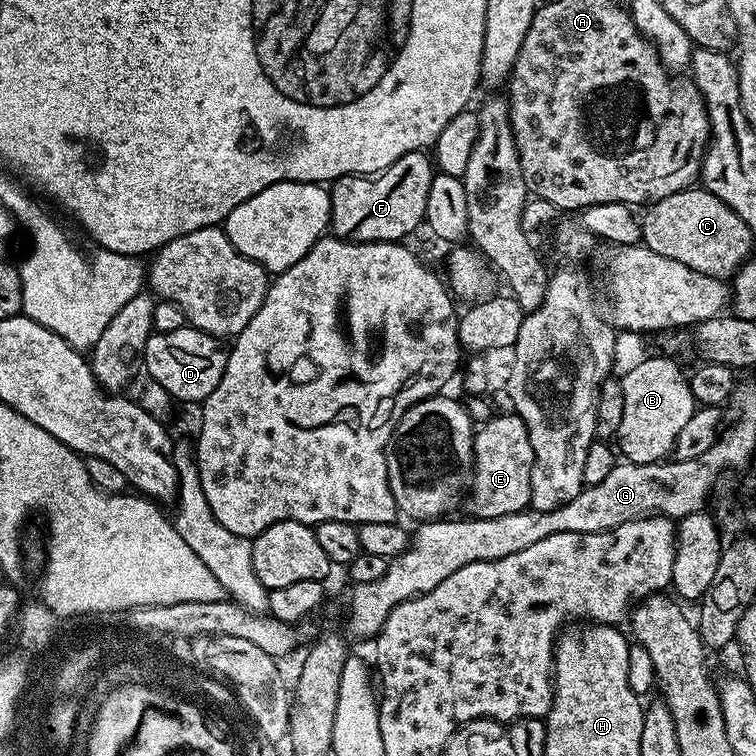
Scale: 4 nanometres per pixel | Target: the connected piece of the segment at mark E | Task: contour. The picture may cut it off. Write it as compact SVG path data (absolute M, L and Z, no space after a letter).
M493 415L492 418L481 423L474 432L474 479L470 485L470 497L472 496L472 512L473 517L481 516L482 518L498 518L502 514L514 514L515 512L523 512L531 505L532 502L532 467L534 466L534 450L530 446L530 434L526 422L522 422L522 418L518 415Z

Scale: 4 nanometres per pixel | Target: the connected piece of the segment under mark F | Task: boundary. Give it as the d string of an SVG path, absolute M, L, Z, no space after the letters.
M423 151L407 152L398 162L373 176L341 176L331 185L331 235L341 240L374 242L403 241L425 223L427 191L434 175L434 164Z

